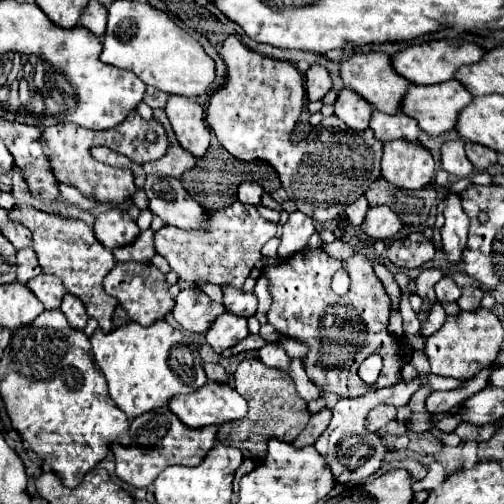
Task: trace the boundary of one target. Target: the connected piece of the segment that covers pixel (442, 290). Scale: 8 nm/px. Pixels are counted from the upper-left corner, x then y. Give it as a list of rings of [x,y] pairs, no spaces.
[[[442,277],[436,285],[434,285],[434,289],[436,289],[436,297],[438,297],[438,301],[440,303],[456,303],[458,299],[460,299],[460,295],[462,295],[462,289],[450,279],[450,277]]]

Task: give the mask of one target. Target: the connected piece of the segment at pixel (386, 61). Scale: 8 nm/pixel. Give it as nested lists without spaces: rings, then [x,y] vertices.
[[[378,51],[354,53],[350,59],[340,63],[340,77],[348,89],[360,93],[374,109],[382,113],[400,113],[402,99],[408,93],[408,87],[412,85],[408,79],[396,73],[396,69],[392,67],[392,57]]]

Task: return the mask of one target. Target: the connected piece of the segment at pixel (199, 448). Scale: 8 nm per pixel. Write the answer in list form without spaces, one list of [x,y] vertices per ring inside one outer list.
[[[160,407],[160,411],[146,411],[136,417],[130,425],[130,447],[112,447],[116,459],[116,475],[132,487],[148,487],[164,467],[170,465],[198,465],[206,453],[214,447],[216,427],[184,427],[176,415],[168,407]]]

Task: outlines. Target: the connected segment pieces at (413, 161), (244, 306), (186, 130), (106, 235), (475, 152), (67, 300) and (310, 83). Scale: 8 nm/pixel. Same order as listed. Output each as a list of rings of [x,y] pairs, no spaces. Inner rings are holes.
[[[384,143],[382,177],[398,189],[422,189],[430,185],[434,175],[434,159],[428,149],[408,143]]]
[[[222,287],[224,291],[224,307],[232,315],[252,317],[256,313],[256,295],[238,291],[234,287]]]
[[[178,95],[168,97],[166,115],[176,133],[178,143],[190,151],[194,157],[202,157],[210,145],[210,127],[206,125],[206,111],[194,99],[184,99]]]
[[[118,209],[100,213],[94,223],[96,239],[110,251],[132,243],[132,239],[136,239],[138,233],[140,229],[136,221],[126,211],[118,211]]]
[[[466,143],[466,155],[478,171],[486,171],[488,167],[492,167],[498,157],[496,151],[492,151],[488,147],[480,147],[478,143]]]
[[[66,293],[64,299],[62,299],[62,305],[60,305],[60,311],[66,315],[68,323],[70,323],[74,329],[84,329],[84,327],[86,327],[86,321],[88,321],[86,307],[84,307],[84,303],[82,303],[76,295]]]
[[[312,65],[306,71],[306,95],[310,101],[320,101],[332,89],[332,79],[326,67]]]

